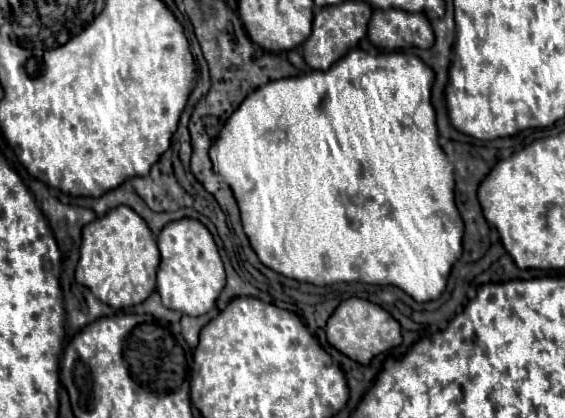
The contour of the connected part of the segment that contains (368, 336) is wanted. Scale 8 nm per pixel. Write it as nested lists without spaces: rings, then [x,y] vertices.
[[[350,298],[334,310],[326,326],[326,338],[330,346],[340,350],[344,356],[352,358],[354,362],[360,362],[362,366],[368,366],[374,356],[384,354],[402,344],[400,324],[386,310],[362,298]]]

